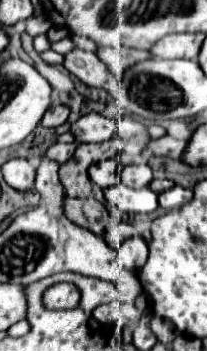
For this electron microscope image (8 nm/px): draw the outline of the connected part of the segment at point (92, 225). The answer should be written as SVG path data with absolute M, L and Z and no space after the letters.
M66 197L64 211L66 211L66 217L70 221L74 221L76 225L80 225L80 227L84 227L96 235L104 235L106 225L110 221L110 213L94 197L88 197L88 199Z

